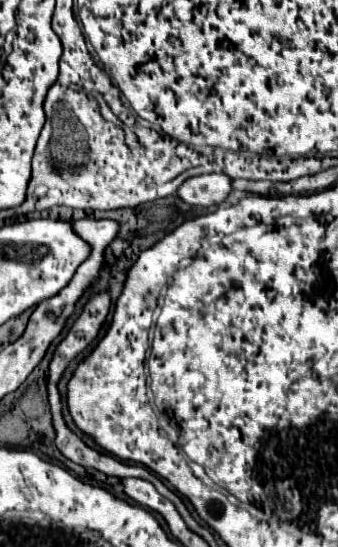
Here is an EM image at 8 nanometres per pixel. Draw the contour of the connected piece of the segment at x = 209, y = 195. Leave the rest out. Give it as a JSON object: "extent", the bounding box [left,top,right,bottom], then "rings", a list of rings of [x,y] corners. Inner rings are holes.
{"extent":[177,173,231,207],"rings":[[[211,173],[211,175],[197,175],[189,177],[179,189],[177,197],[185,201],[187,205],[201,205],[209,207],[219,201],[223,201],[231,191],[231,177],[223,173]]]}

